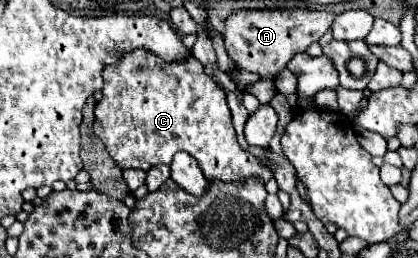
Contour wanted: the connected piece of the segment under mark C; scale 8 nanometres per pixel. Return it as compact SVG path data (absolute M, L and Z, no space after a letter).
M137 48L125 54L117 64L105 66L103 80L105 80L105 86L101 90L103 98L95 106L93 130L121 170L139 168L147 172L157 164L171 164L177 152L187 152L197 160L199 168L203 170L209 182L221 180L245 184L249 178L257 178L263 184L267 184L273 178L273 172L267 166L259 164L259 160L253 154L245 152L239 146L225 92L203 72L203 66L195 58L165 64L153 52Z

